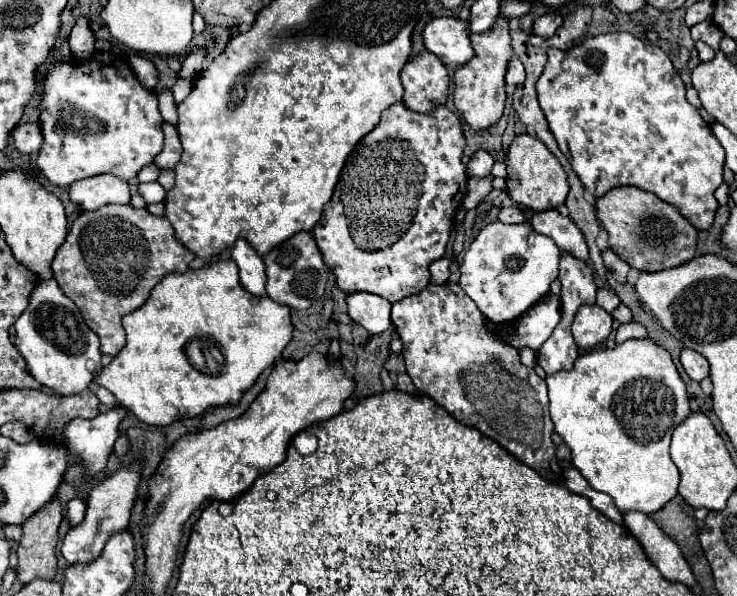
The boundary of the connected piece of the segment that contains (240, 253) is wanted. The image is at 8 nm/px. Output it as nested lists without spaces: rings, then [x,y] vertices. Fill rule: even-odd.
[[[238,239],[232,247],[232,259],[240,267],[240,281],[250,291],[252,295],[266,295],[264,285],[266,285],[266,267],[262,257],[246,243],[244,239]]]

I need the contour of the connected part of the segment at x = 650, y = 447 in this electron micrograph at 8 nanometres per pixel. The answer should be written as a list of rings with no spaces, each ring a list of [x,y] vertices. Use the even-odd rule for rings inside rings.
[[[628,339],[614,349],[582,353],[570,371],[546,377],[550,395],[550,417],[554,431],[572,451],[572,463],[592,489],[610,495],[616,507],[626,511],[654,513],[678,495],[680,475],[670,459],[670,435],[692,413],[686,385],[676,365],[652,339]]]

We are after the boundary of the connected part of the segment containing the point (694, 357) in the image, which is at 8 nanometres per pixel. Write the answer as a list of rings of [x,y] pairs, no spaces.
[[[682,349],[680,361],[682,361],[684,371],[690,375],[690,379],[702,381],[704,377],[708,377],[710,365],[708,365],[708,361],[706,361],[700,353],[696,353],[696,351],[692,351],[692,349]]]

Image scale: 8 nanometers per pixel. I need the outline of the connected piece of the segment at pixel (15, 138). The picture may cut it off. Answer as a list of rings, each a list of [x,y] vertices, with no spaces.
[[[38,123],[18,125],[18,127],[12,131],[12,143],[14,143],[14,147],[16,147],[18,153],[24,153],[24,155],[38,153],[38,151],[40,151],[40,145],[42,145],[40,125],[38,125]]]

